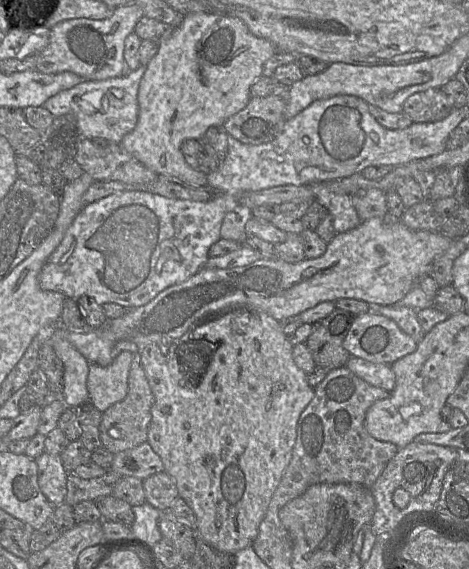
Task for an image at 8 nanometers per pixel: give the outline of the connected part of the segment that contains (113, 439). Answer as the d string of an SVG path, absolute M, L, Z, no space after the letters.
M138 352L133 353L125 398L102 412L99 434L102 446L112 454L132 449L147 442L148 426L151 421L153 393L141 365Z

